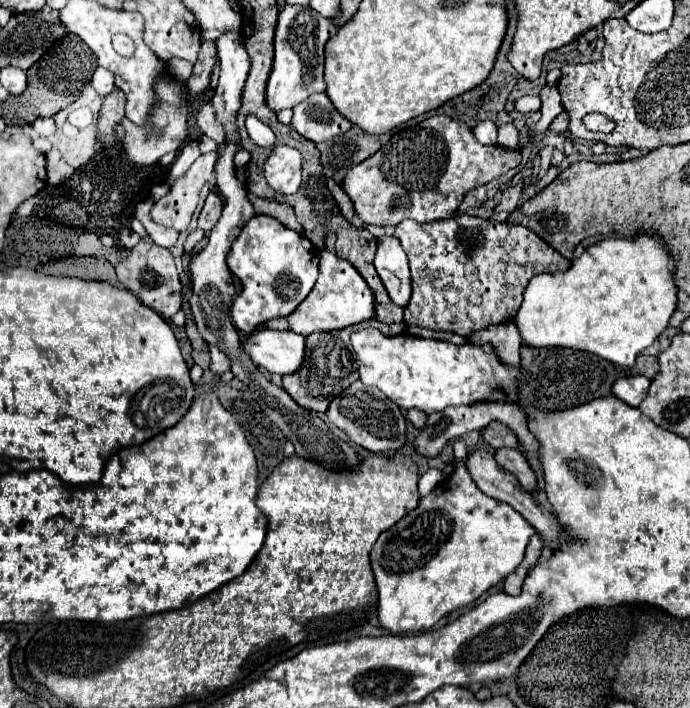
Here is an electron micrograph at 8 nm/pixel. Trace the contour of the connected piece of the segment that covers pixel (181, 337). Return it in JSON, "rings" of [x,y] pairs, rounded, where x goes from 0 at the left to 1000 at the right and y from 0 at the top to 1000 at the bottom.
{"rings":[[[246,453],[246,459],[249,459],[252,470],[255,470],[255,479],[258,479],[258,484],[261,484],[261,493],[264,493],[264,501],[267,501],[272,518],[278,518],[278,516],[281,516],[281,510],[278,510],[278,504],[275,504],[275,501],[278,501],[278,490],[275,490],[275,482],[272,482],[272,476],[270,476],[270,470],[267,470],[267,462],[255,462],[249,453]]]}

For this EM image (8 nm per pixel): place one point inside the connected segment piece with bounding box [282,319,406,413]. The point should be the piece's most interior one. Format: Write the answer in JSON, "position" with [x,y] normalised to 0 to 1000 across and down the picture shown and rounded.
{"position":[477,518]}

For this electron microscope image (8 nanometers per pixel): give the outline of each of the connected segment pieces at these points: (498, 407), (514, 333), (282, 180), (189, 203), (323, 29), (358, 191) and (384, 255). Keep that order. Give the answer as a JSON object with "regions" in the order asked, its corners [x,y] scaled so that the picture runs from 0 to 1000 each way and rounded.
{"regions":[[[[690,569],[690,572],[670,572],[670,575],[649,575],[643,581],[632,581],[632,583],[623,583],[620,586],[620,595],[614,600],[614,606],[606,612],[606,617],[600,620],[600,634],[606,643],[612,645],[632,645],[655,620],[664,620],[670,617],[672,612],[678,609],[699,609],[710,595],[728,595],[730,600],[736,600],[748,614],[751,614],[751,623],[757,623],[757,631],[759,631],[759,640],[765,645],[765,654],[771,660],[771,665],[777,668],[777,677],[780,677],[780,688],[788,691],[788,671],[786,671],[786,662],[783,662],[783,626],[777,623],[777,617],[768,612],[765,600],[762,600],[762,592],[754,581],[754,575],[748,569]]],[[[730,456],[730,459],[716,459],[707,465],[699,465],[690,473],[678,476],[681,484],[687,487],[710,487],[713,496],[719,499],[719,504],[739,518],[754,518],[754,490],[757,490],[757,479],[754,470],[748,465],[748,459]]],[[[400,205],[381,236],[388,261],[400,273],[423,275],[438,257],[438,219],[432,210],[417,205]]],[[[313,213],[290,219],[281,233],[252,256],[246,270],[220,290],[217,309],[238,321],[272,323],[278,301],[287,290],[287,273],[296,258],[304,256],[313,222]]],[[[414,7],[406,16],[400,47],[397,47],[397,92],[386,123],[386,145],[394,157],[423,154],[452,131],[472,126],[470,64],[487,44],[490,41],[484,38],[484,32],[475,30],[472,24],[464,24],[452,10]]],[[[626,162],[574,185],[551,213],[501,244],[496,264],[530,318],[577,318],[586,309],[620,315],[652,309],[675,270],[722,253],[748,233],[754,233],[754,213],[704,208],[687,196],[675,174]]],[[[557,332],[548,338],[542,377],[568,428],[577,434],[586,434],[594,425],[597,394],[594,394],[594,380],[591,380],[591,363],[574,335]]]]}

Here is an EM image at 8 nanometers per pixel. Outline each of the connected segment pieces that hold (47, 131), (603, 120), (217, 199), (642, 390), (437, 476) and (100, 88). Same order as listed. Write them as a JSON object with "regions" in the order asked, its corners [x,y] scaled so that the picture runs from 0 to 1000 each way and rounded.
{"regions":[[[[55,165],[49,174],[43,174],[43,179],[61,191],[61,194],[70,194],[78,188],[78,171],[75,168],[64,168],[64,165]]],[[[855,160],[846,165],[846,177],[855,185],[872,185],[872,188],[884,188],[890,182],[890,171],[881,168],[872,160]]],[[[304,270],[301,278],[299,278],[299,287],[296,287],[296,292],[287,304],[287,321],[296,323],[296,326],[304,326],[313,318],[313,312],[319,309],[322,295],[325,295],[322,278],[313,270]]],[[[922,530],[922,532],[899,532],[890,544],[887,544],[887,558],[896,561],[899,566],[925,575],[942,547],[942,535],[933,530]]],[[[620,662],[612,674],[609,674],[609,682],[606,682],[606,694],[609,699],[620,699],[635,682],[641,679],[641,668],[635,662]]],[[[142,95],[133,106],[133,123],[139,126],[142,134],[148,134],[148,137],[157,134],[165,126],[165,106],[157,97]]]]}

